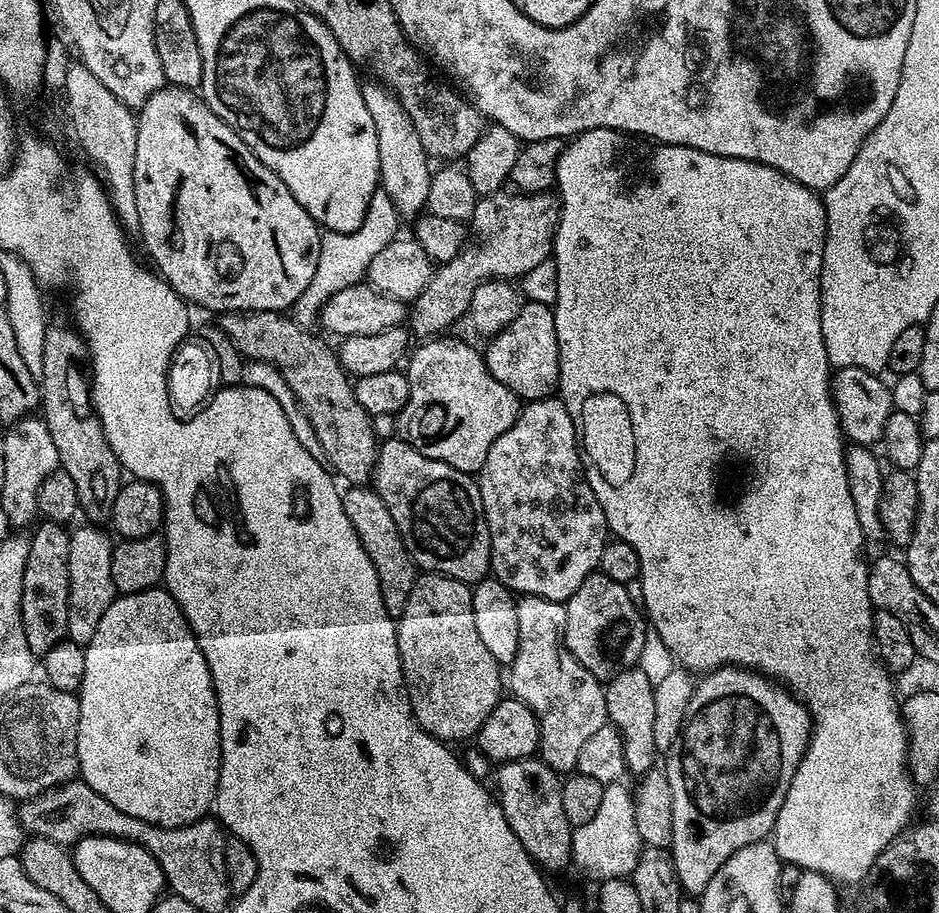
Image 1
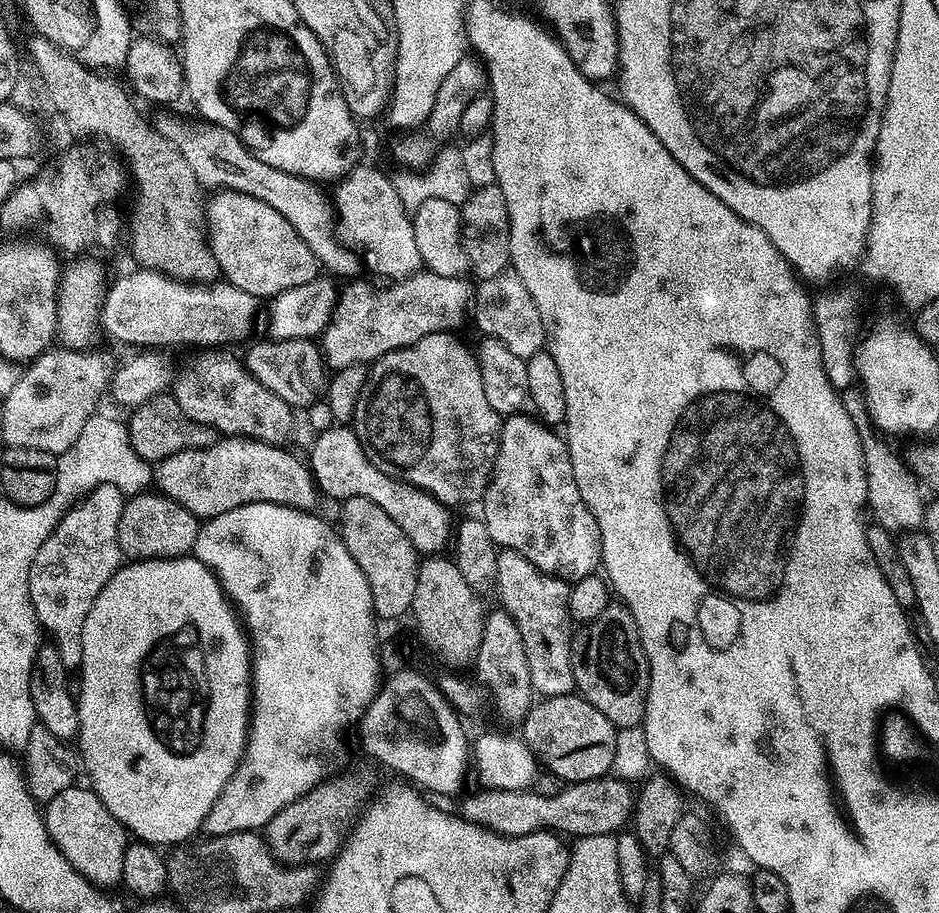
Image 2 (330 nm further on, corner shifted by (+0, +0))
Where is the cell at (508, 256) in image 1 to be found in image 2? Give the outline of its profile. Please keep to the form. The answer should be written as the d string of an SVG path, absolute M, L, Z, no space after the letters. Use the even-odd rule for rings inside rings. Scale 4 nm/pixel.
M422 270L415 276L391 283L385 287L388 288L385 292L375 292L370 285L355 280L348 282L353 284L339 289L332 316L322 333L322 356L327 367L332 370L351 364L375 362L379 356L410 346L426 334L449 331L453 327L451 324L460 323L464 318L464 311L467 313L470 308L470 286L468 290L469 281L464 278L442 278L438 274Z

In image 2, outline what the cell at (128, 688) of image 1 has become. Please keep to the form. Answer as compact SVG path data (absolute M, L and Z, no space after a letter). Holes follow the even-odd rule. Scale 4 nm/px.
M192 554L179 556L173 560L134 560L125 563L110 578L110 582L102 586L102 594L94 598L94 606L90 606L90 614L86 614L86 622L82 622L82 662L78 669L78 679L81 682L81 692L78 695L80 706L78 745L80 744L80 752L84 755L82 768L83 771L84 768L88 771L88 776L92 779L90 787L96 797L137 841L153 846L180 844L183 840L190 839L196 831L199 833L203 829L206 814L210 814L214 802L218 802L224 788L231 783L232 776L240 768L246 756L250 733L250 709L254 704L252 665L254 652L245 629L240 629L240 626L242 627L241 617L220 585L220 581ZM167 640L172 640L176 648L160 649ZM160 659L184 660L188 669L185 672L176 672L173 676L168 672L155 676L152 673L152 660Z

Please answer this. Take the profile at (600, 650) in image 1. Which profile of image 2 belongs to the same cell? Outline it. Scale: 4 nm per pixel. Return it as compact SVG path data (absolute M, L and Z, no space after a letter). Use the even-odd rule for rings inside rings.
M612 602L584 632L584 649L572 661L575 691L590 701L617 729L643 725L648 697L648 659L642 650L638 626L623 603Z

